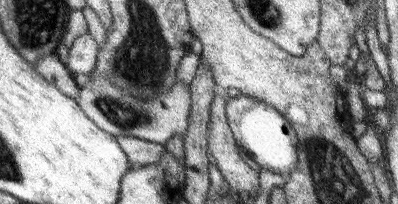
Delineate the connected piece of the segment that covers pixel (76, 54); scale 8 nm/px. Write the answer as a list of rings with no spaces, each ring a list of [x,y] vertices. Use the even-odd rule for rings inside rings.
[[[88,31],[74,40],[69,48],[68,62],[65,63],[65,66],[73,77],[82,80],[96,69],[98,54],[99,43]]]

